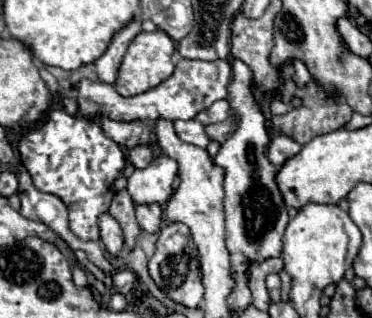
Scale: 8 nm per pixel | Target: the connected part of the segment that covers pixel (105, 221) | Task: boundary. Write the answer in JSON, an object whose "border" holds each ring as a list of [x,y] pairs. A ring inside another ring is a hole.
{"border":[[[102,213],[98,217],[98,227],[100,227],[100,237],[102,237],[102,243],[106,247],[106,251],[116,257],[124,245],[124,235],[122,235],[122,229],[118,225],[118,221],[110,215],[110,213]]]}

